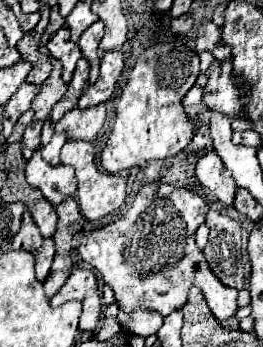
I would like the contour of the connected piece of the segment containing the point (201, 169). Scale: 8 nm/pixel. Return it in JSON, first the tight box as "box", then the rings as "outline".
{"box":[194,152,238,206],"outline":[[[216,152],[204,154],[198,160],[194,174],[196,174],[198,182],[204,188],[208,188],[222,204],[226,204],[226,206],[234,204],[234,196],[238,192],[238,186],[232,180],[232,174],[224,168],[224,164]]]}

